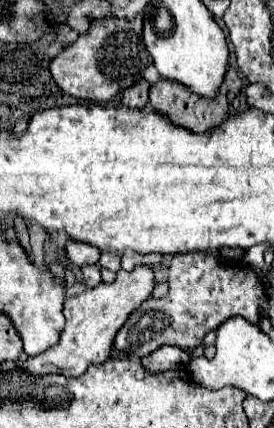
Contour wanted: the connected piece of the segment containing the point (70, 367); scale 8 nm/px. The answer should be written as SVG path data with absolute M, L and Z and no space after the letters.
M137 265L133 271L117 271L113 283L99 283L93 289L87 289L81 295L71 295L65 299L63 315L67 319L61 339L55 347L47 349L37 357L29 357L21 369L45 375L45 373L63 373L63 375L83 375L89 365L101 365L111 355L111 343L115 333L123 327L127 317L151 297L155 289L155 273L147 265Z

